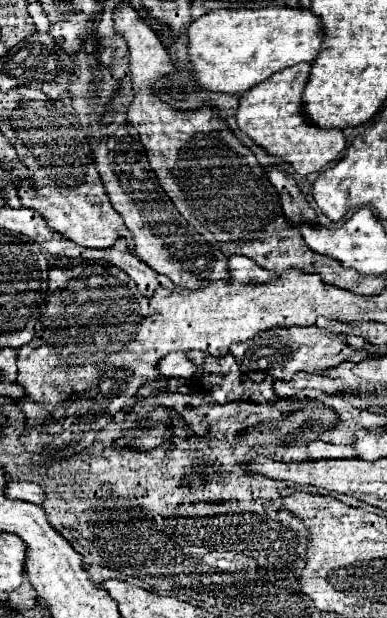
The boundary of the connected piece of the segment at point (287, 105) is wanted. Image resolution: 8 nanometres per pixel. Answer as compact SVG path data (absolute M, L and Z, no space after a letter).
M308 62L276 72L262 84L244 92L240 96L236 110L238 128L248 138L252 138L260 148L264 148L270 156L278 156L282 162L290 164L300 176L320 172L346 148L346 138L342 130L324 130L304 120L302 90L308 82L308 74L310 74Z

